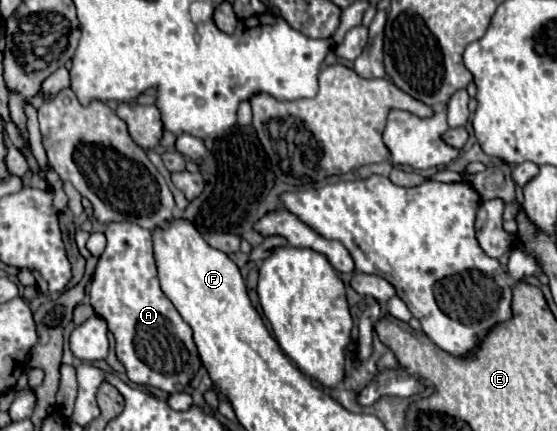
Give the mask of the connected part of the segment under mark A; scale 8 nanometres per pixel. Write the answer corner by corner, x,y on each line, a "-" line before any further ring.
110,222
106,226
106,250
102,252
94,278
92,278
92,308
94,312
106,320
110,332
116,340
116,356
126,368
126,376
134,384
154,386
168,394
180,392
200,370
198,348
192,340
190,326
180,318
174,304
162,292
160,282
156,278
156,264
152,258
152,238
150,230
134,224
134,222

